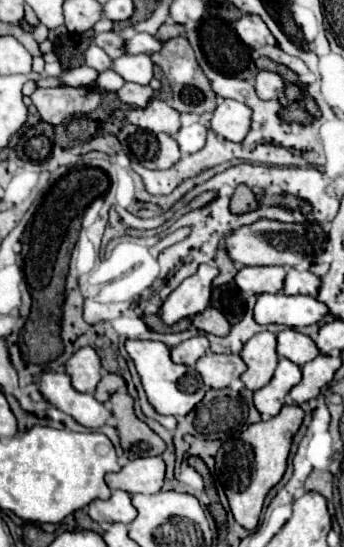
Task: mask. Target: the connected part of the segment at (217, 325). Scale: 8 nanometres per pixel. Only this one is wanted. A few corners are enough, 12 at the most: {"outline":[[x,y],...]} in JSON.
{"outline":[[217,308],[193,316],[199,330],[227,336],[231,324]]}

